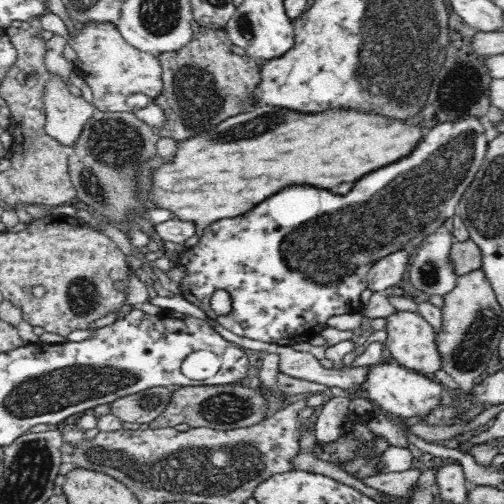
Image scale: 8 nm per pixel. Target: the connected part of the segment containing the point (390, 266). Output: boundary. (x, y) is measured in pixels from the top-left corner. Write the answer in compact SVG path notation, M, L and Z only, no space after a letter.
M398 250L394 254L389 254L385 258L378 260L369 269L366 281L367 288L372 292L384 293L386 288L398 284L404 274L406 274L406 267L410 263L412 254L406 250Z

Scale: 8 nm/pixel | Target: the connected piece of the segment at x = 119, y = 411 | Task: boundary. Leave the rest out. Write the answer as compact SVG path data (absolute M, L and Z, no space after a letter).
M157 386L139 393L129 394L110 403L111 413L123 422L148 424L162 414L174 388Z

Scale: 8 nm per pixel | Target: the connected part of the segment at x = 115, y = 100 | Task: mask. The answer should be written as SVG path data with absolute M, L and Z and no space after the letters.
M53 12L38 17L43 29L52 32L53 36L62 36L76 53L75 70L92 90L92 102L96 109L107 113L126 112L135 114L142 122L154 130L163 125L164 113L160 106L153 102L144 108L134 109L126 103L126 98L136 93L144 93L154 98L163 87L162 67L157 57L144 52L126 42L116 24L104 21L86 21L82 28L68 30L62 17Z

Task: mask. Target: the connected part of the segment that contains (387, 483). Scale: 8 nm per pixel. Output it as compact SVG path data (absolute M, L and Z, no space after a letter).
M410 469L402 473L368 476L368 478L362 478L361 482L364 486L379 490L391 498L412 500L419 477L420 471Z

